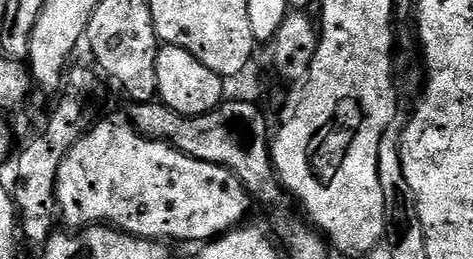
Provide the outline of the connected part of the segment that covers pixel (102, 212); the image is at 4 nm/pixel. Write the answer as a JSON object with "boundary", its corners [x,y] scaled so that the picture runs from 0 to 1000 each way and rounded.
{"boundary":[[[266,448],[203,463],[142,587],[121,660],[116,764],[125,772],[131,865],[135,853],[152,869],[142,873],[152,888],[173,892],[188,869],[222,869],[271,900],[275,915],[304,915],[311,931],[338,938],[450,931],[507,880],[524,849],[522,819],[535,795],[531,749],[510,691],[493,676],[493,660],[450,629],[425,629],[425,614],[408,614],[357,552],[298,521]]]}

